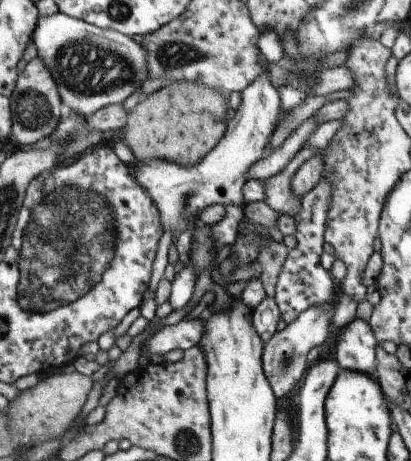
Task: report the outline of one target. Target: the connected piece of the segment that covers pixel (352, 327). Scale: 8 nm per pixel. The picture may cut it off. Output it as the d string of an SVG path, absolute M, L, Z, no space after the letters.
M352 318L334 338L334 356L340 370L374 375L376 340L367 322Z

